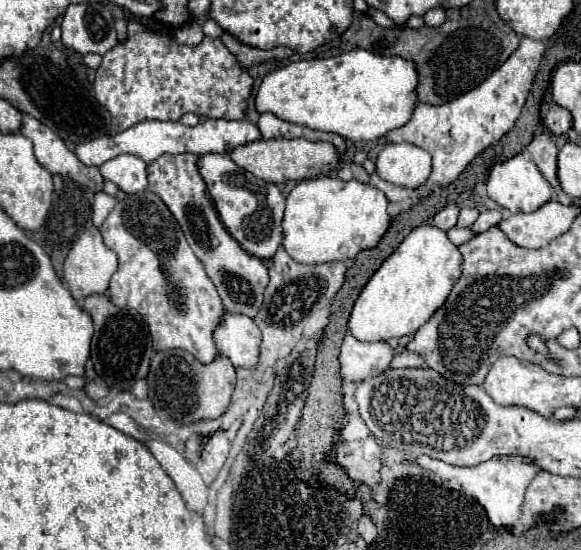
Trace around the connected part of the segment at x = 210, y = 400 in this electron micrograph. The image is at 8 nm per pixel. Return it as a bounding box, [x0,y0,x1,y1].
[146,349,236,423]

